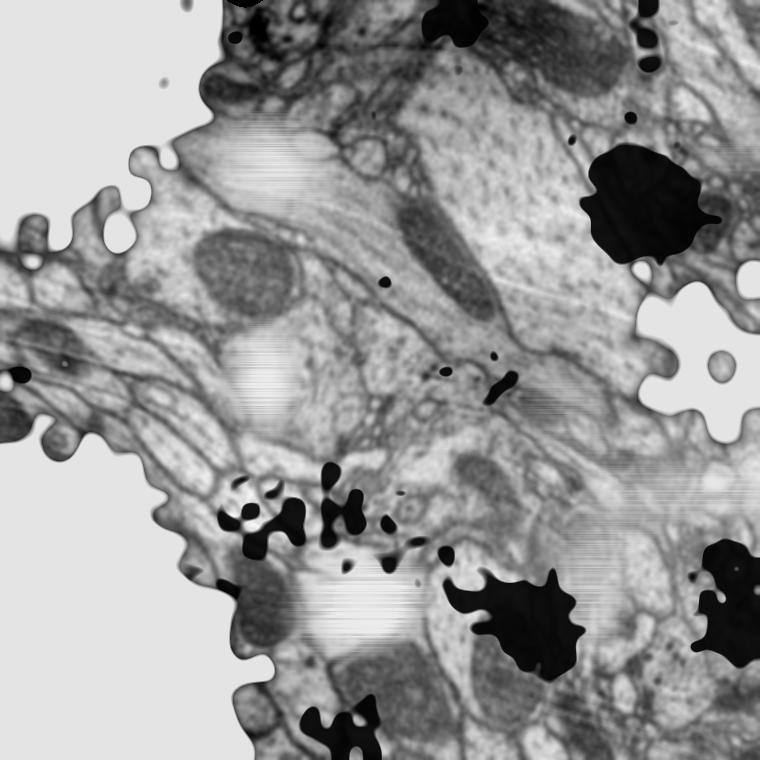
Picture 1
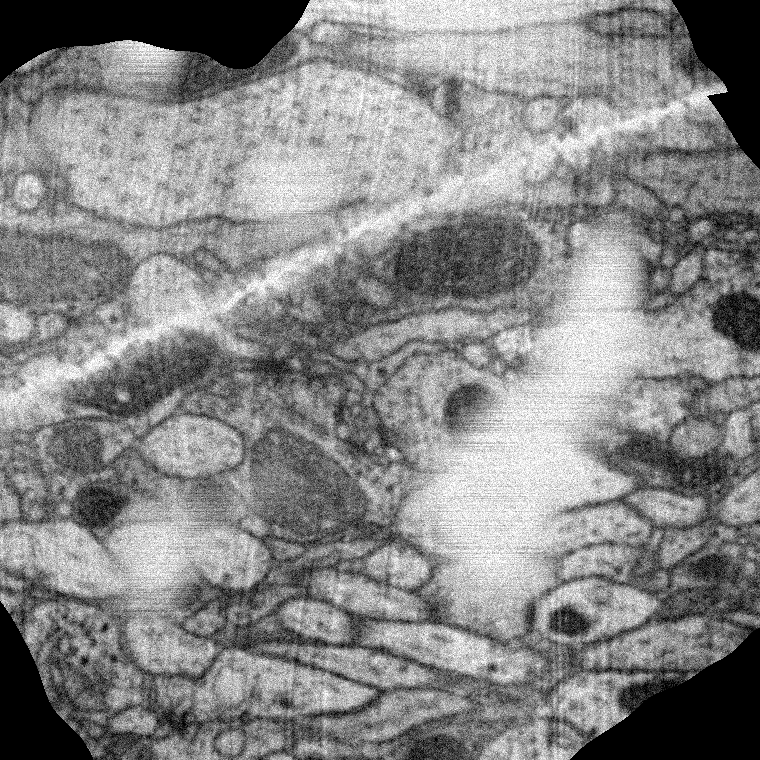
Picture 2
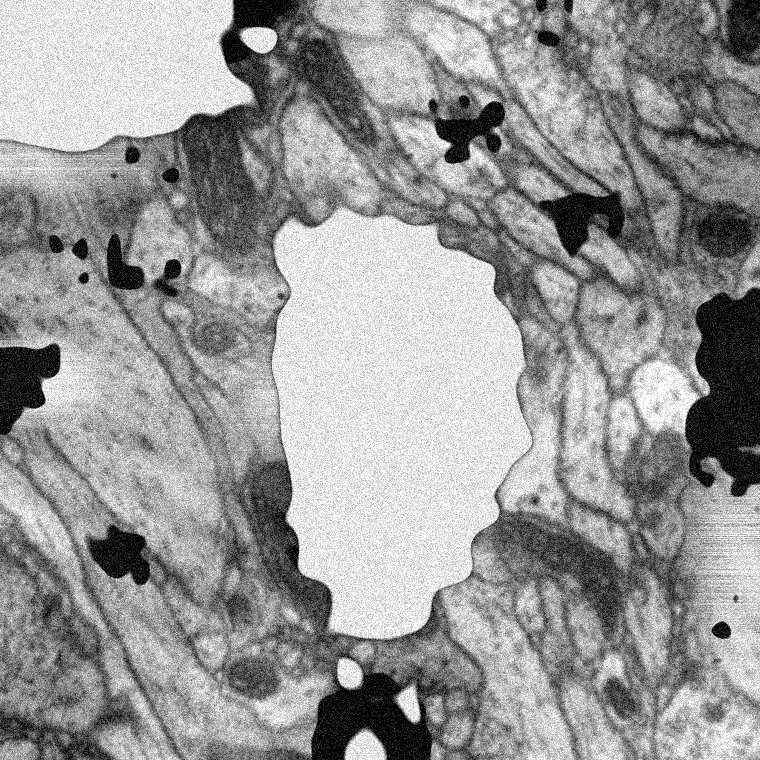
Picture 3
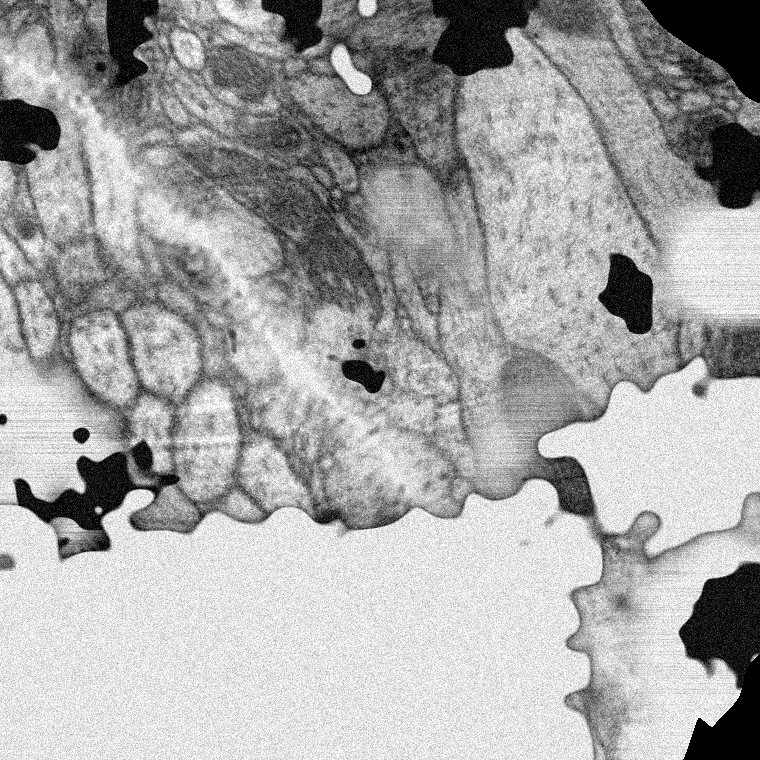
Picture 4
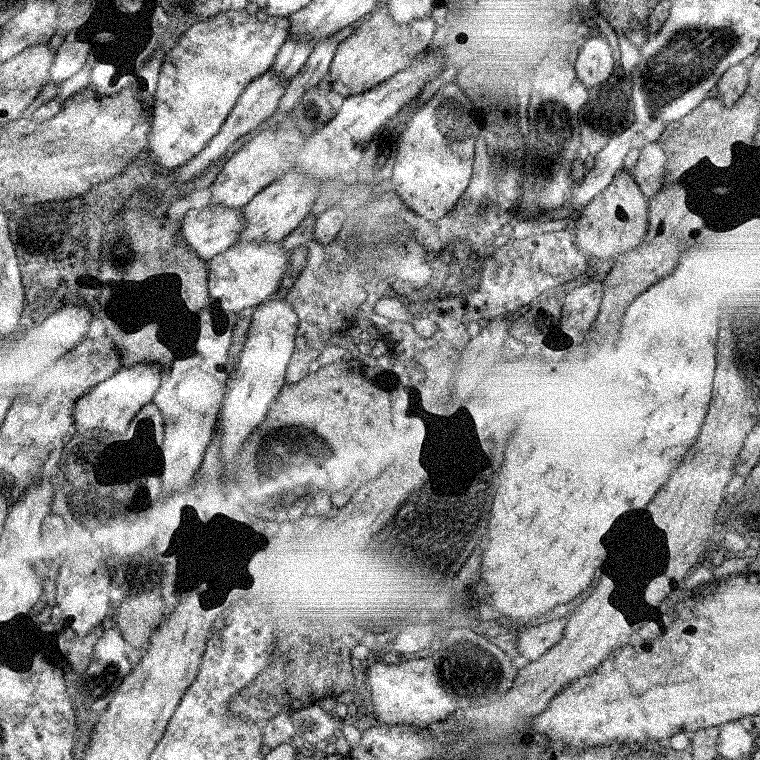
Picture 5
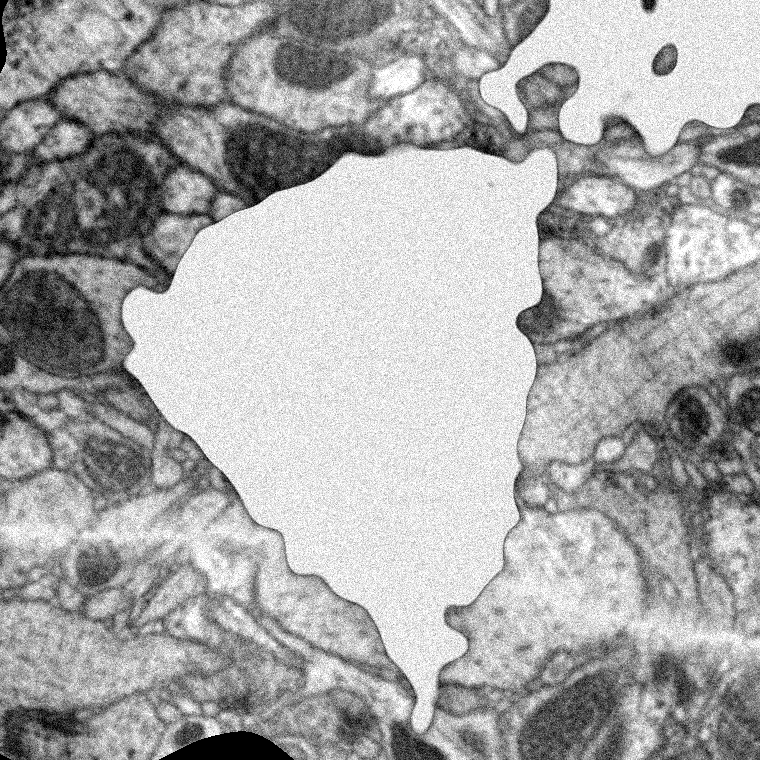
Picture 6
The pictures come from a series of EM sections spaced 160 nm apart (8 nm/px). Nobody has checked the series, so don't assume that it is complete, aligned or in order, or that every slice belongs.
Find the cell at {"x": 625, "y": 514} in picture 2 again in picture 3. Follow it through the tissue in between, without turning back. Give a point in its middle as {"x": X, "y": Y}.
{"x": 586, "y": 404}

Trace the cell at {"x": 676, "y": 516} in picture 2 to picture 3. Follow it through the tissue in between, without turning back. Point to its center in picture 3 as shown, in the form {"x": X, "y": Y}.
{"x": 600, "y": 532}

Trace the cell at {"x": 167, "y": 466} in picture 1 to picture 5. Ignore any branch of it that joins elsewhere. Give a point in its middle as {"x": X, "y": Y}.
{"x": 108, "y": 409}

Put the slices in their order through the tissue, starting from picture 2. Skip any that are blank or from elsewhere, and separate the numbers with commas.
2, 3, 5, 4, 1, 6

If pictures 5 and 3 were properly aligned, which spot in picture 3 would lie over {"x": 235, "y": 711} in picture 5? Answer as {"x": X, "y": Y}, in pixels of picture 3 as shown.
{"x": 503, "y": 698}

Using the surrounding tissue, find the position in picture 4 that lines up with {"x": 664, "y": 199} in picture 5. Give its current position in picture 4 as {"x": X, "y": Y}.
{"x": 363, "y": 63}

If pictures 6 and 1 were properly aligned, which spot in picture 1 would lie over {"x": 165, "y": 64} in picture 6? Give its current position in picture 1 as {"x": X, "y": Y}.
{"x": 255, "y": 715}

